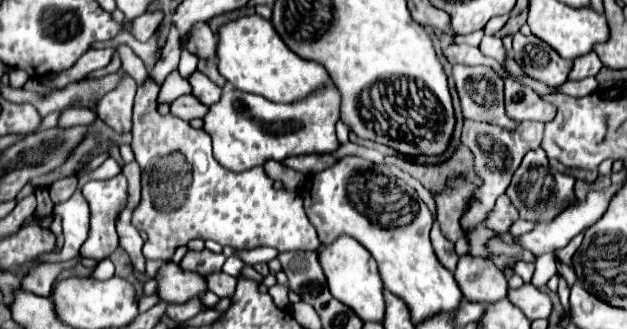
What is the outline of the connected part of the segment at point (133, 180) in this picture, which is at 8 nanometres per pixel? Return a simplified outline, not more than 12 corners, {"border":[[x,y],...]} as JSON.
{"border":[[133,161],[123,167],[129,183],[127,209],[135,209],[141,197],[141,169]]}

